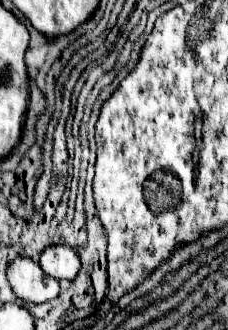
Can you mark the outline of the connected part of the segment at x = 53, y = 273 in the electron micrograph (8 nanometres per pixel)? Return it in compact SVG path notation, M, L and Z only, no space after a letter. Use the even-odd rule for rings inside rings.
M65 244L45 248L37 264L43 266L43 272L55 280L73 280L81 268L77 252Z

